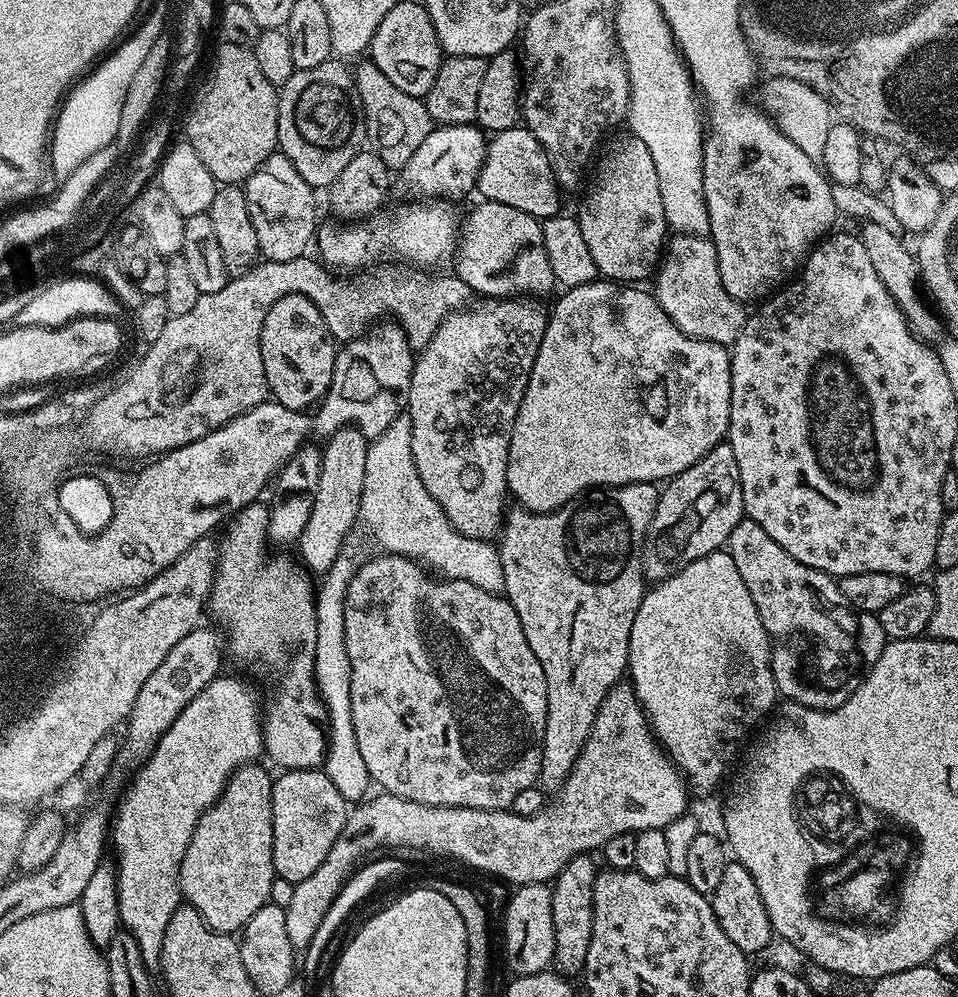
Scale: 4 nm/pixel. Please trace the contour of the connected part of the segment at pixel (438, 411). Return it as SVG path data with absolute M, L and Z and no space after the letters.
M480 298L471 306L465 306L455 312L451 312L438 326L438 330L430 338L426 348L419 349L412 365L412 377L410 378L410 394L406 415L412 427L412 453L414 454L414 466L418 466L418 478L422 478L422 486L442 506L446 518L457 528L463 536L491 541L499 533L500 525L504 522L506 507L504 499L509 499L508 491L508 447L514 430L516 415L520 413L524 391L530 378L530 370L534 366L534 358L538 358L538 346L542 346L542 334L548 325L550 315L547 307L543 308L541 301L536 298Z

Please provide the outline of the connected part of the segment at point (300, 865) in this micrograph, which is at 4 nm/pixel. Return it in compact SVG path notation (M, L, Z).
M293 768L279 773L272 781L272 825L274 826L274 870L282 881L288 880L289 885L302 882L302 878L310 878L326 854L330 854L330 846L342 834L342 826L346 826L346 818L350 811L349 801L338 794L334 782L322 770L315 768Z

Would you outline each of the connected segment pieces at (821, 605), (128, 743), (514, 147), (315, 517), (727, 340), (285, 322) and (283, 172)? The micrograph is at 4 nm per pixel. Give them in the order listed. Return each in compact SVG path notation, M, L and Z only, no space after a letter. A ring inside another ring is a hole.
M743 519L734 526L728 539L726 550L730 558L734 558L734 566L738 566L738 574L742 582L746 582L746 590L750 590L750 598L758 606L758 614L762 618L762 626L769 637L792 636L801 632L804 636L813 636L820 645L816 648L816 668L824 676L836 676L844 664L844 656L856 652L857 611L842 598L839 583L824 572L815 572L798 562L758 522Z
M197 626L190 634L186 634L186 638L182 638L182 641L166 654L157 669L146 678L142 690L138 690L138 696L134 698L126 721L128 737L123 737L122 740L122 756L125 756L132 766L143 764L152 755L153 749L156 748L162 734L166 734L174 718L210 681L221 675L220 652L222 656L226 648L225 641L215 627L212 627L213 629L204 627Z
M523 126L497 132L488 140L486 158L476 180L476 188L483 199L502 202L502 206L514 206L514 210L522 210L541 222L561 211L562 192L552 173L550 158L538 138L534 138L531 130Z
M351 426L347 428L339 428L333 436L327 437L322 444L322 475L318 477L318 494L314 494L314 510L310 510L310 522L306 522L306 530L302 530L302 538L298 545L298 551L300 551L299 559L302 561L303 567L307 569L309 573L326 574L334 566L334 562L345 551L344 539L352 532L352 527L357 527L358 517L360 514L360 499L362 498L362 486L364 485L364 479L366 478L366 454L368 453L368 445L370 443L369 437L363 436L357 428Z
M673 235L654 273L654 295L666 314L687 336L731 346L746 319L745 305L726 294L718 270L718 254L711 239L702 236Z
M286 294L286 298L278 298L274 306L266 314L266 322L262 322L262 366L266 366L266 382L271 399L279 404L281 409L300 412L303 408L311 409L319 405L332 385L334 362L338 351L337 341L333 340L318 306L310 302L302 294Z
M277 150L272 153L250 178L244 181L246 207L250 210L250 222L254 222L254 234L258 234L258 246L264 260L290 262L290 258L305 255L313 247L318 219L316 220L317 193L294 170L294 162Z

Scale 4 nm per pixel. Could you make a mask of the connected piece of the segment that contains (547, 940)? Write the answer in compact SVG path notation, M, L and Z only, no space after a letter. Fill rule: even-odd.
M521 884L508 897L504 920L504 960L516 976L549 971L554 958L552 890L548 884Z

